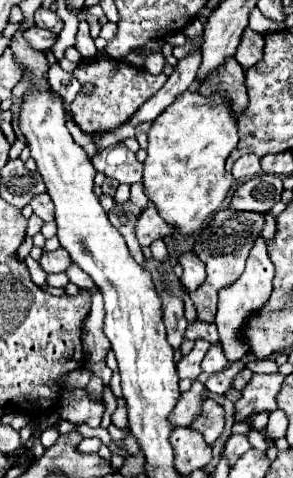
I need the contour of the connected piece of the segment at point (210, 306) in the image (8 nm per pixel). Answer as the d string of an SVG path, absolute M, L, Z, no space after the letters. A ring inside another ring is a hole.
M222 208L214 214L212 222L196 234L194 252L206 266L206 280L196 292L190 292L190 298L198 310L198 320L202 322L214 322L216 316L216 304L218 304L218 290L222 286L232 284L246 266L248 250L254 246L256 238L262 234L264 216L256 212L236 212L232 208Z

